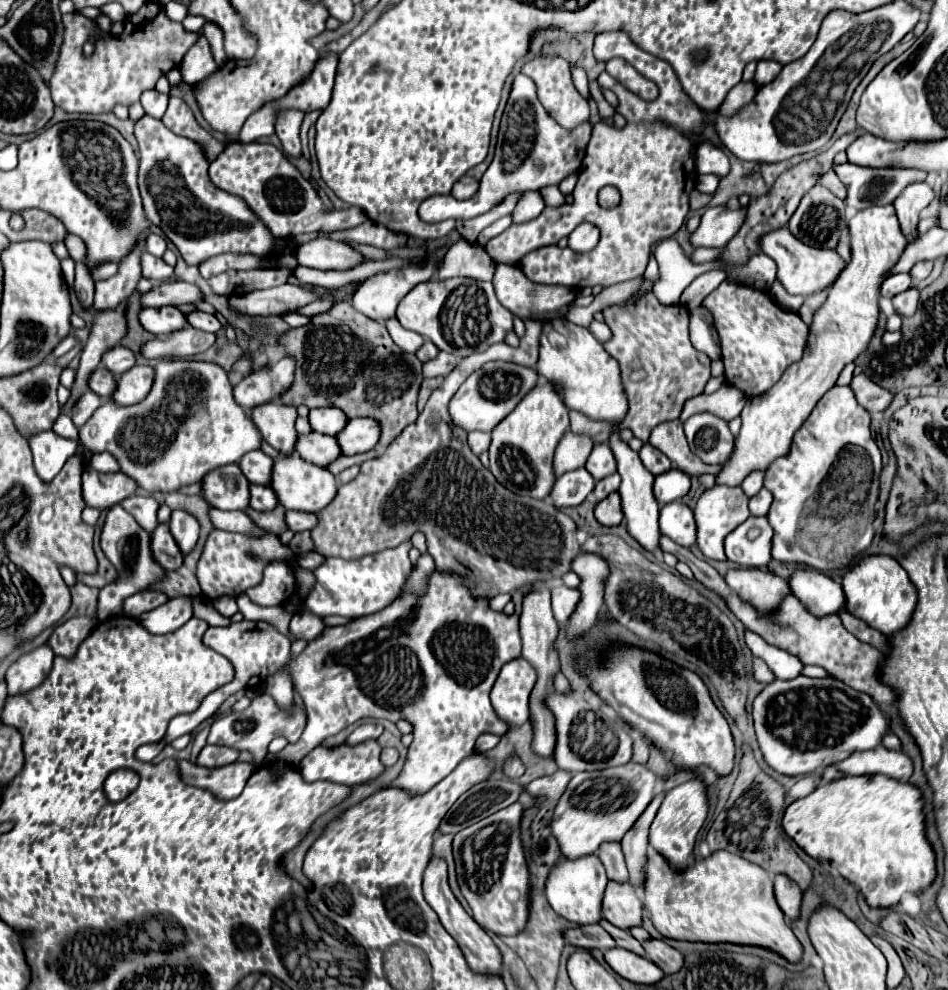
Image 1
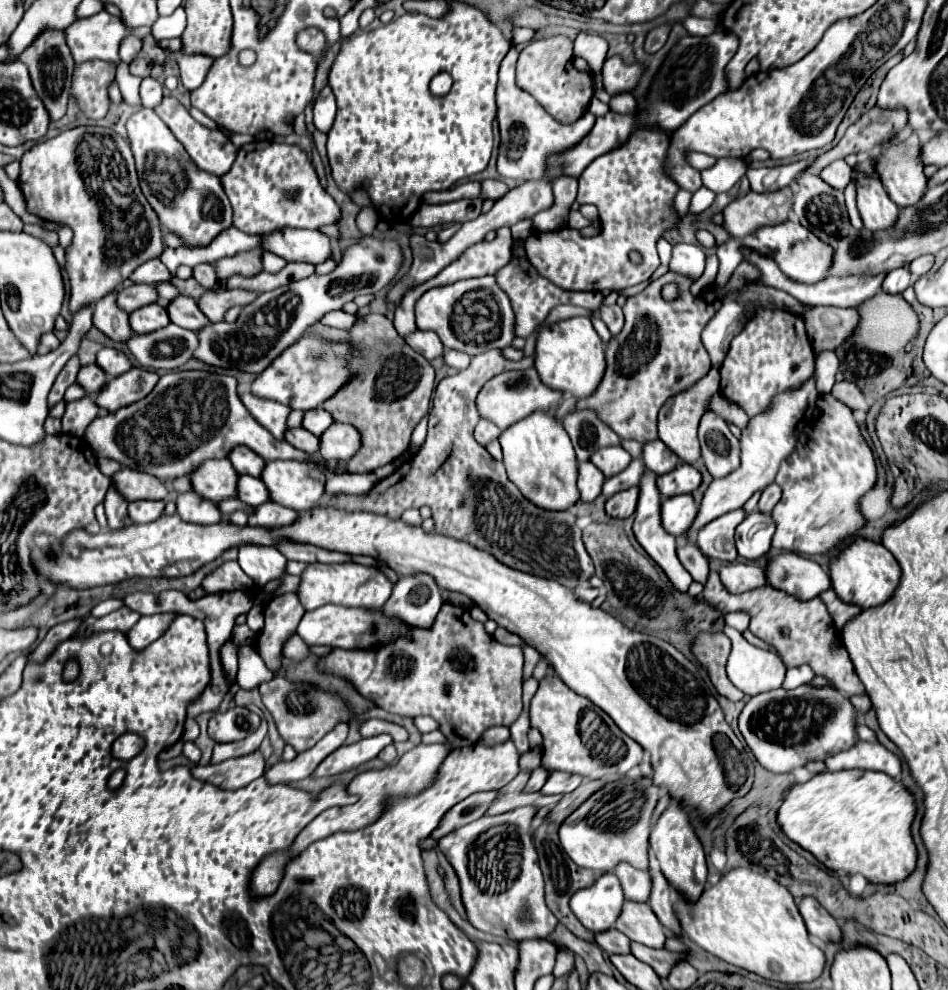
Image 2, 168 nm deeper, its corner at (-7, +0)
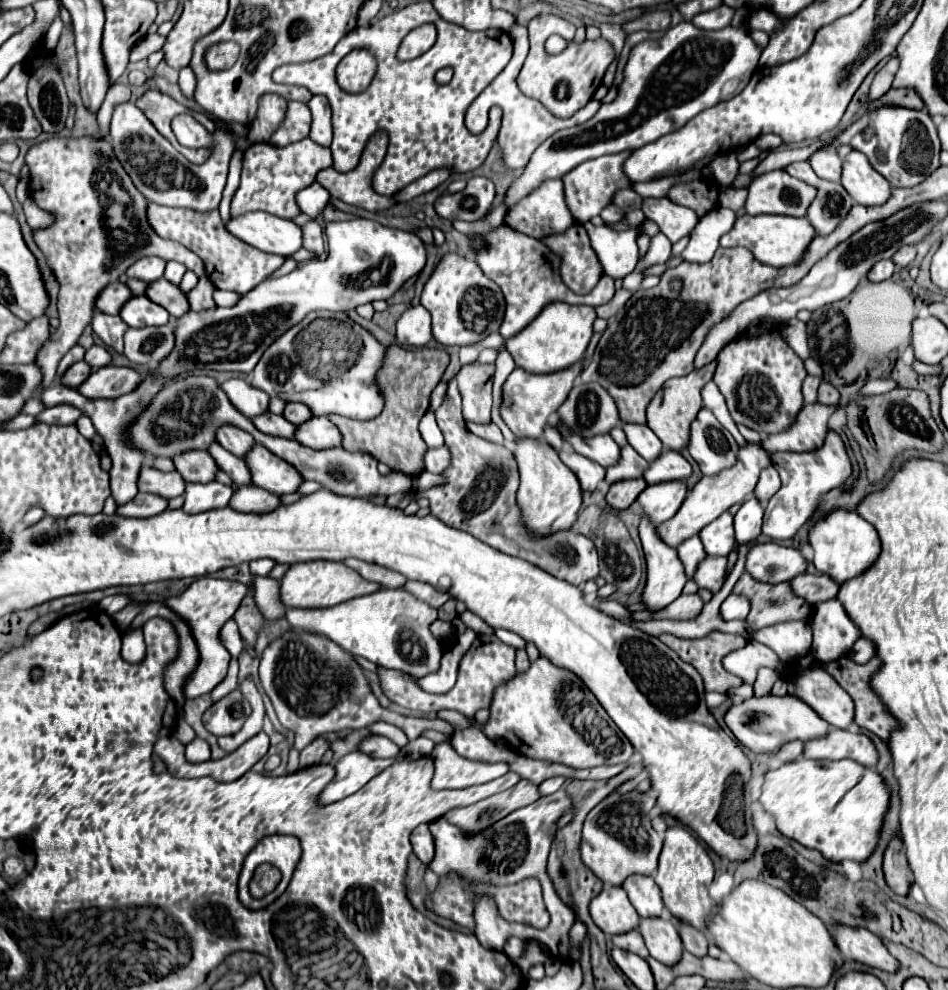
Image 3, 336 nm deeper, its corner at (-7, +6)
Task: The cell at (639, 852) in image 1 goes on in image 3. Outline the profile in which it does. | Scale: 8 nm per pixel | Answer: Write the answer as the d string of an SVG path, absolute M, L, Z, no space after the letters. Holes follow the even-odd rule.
M678 921L678 935L680 935L686 951L690 951L694 955L706 955L708 941L706 941L706 935L702 931L698 931L696 927L692 927L684 921Z

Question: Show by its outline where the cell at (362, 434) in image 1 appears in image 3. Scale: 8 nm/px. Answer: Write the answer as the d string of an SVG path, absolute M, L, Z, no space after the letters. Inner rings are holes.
M312 417L308 419L308 423L298 425L294 439L310 449L342 447L342 433L328 417Z

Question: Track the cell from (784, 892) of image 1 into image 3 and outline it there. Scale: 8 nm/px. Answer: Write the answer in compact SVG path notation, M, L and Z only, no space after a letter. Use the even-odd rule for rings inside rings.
M832 925L834 943L844 959L854 959L870 967L896 971L896 959L890 957L886 947L882 945L880 937L866 931L864 927L846 927L846 925Z

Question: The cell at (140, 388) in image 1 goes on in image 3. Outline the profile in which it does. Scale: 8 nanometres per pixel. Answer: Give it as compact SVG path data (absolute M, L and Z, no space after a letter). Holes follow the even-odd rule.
M108 365L94 371L78 389L88 399L118 399L134 391L142 383L142 375L130 367Z

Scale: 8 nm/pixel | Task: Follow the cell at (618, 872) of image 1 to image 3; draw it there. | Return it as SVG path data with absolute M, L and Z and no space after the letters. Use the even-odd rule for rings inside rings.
M630 875L622 883L624 891L630 897L630 903L638 911L640 917L658 917L662 915L664 901L660 895L660 887L650 875Z

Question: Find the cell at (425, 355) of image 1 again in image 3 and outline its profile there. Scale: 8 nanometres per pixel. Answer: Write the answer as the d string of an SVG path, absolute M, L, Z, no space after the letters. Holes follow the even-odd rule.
M414 305L402 313L396 323L396 339L400 345L410 347L426 347L432 337L432 323L430 313L422 305Z

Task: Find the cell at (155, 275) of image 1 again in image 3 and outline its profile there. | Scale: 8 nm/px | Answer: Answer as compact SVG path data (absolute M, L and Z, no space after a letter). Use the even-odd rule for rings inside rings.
M146 257L136 261L130 269L128 269L128 277L132 279L140 279L146 283L158 281L164 275L164 259L154 259L154 257Z

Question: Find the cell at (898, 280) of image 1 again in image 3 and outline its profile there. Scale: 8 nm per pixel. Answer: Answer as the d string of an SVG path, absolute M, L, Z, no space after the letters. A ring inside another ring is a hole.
M886 259L886 261L874 265L874 271L870 271L868 279L870 281L886 281L886 279L890 279L894 275L894 271L896 271L894 261L892 259Z

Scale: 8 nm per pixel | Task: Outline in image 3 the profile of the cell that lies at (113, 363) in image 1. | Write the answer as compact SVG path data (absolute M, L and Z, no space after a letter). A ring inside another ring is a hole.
M92 345L88 351L86 351L86 363L92 367L92 371L100 369L100 367L106 367L112 363L112 355L106 347L100 347L100 345Z

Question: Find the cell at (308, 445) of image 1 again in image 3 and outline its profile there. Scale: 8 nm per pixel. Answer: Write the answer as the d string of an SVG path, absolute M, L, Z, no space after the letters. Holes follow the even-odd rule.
M266 413L266 415L258 415L258 419L252 419L254 425L268 435L278 435L278 437L286 437L292 439L296 433L296 425L286 421L282 415L274 415L274 413Z

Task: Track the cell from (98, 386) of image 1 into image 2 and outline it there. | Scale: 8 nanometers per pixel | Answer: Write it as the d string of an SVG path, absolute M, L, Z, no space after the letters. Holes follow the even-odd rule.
M86 365L80 369L78 373L78 379L76 379L78 385L82 385L82 389L86 391L86 395L90 399L94 399L98 395L98 391L104 387L106 383L106 375L104 371L98 367L98 365Z

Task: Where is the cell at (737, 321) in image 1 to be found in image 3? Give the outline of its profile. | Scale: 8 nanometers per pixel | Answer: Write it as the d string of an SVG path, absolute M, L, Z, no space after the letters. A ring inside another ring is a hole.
M778 329L760 335L738 335L718 355L714 383L726 397L730 415L758 433L774 435L794 423L802 409L802 381L806 379L804 361L790 349Z

